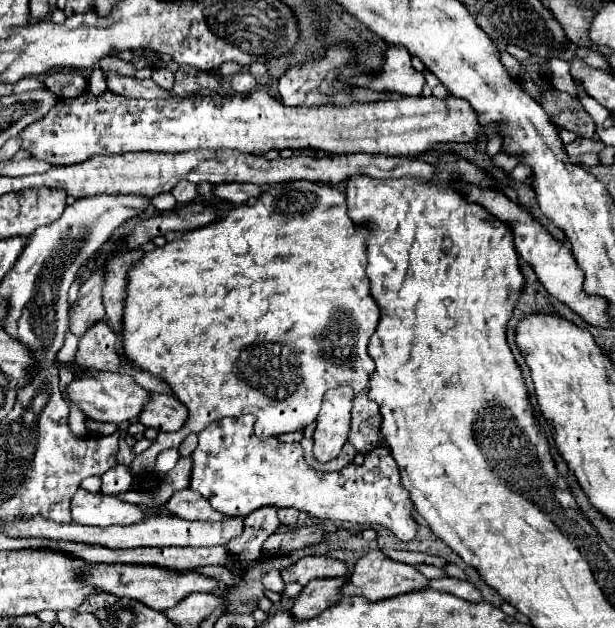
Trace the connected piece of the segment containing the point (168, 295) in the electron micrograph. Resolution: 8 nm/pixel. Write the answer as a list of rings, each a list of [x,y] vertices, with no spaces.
[[[287,182],[287,184],[275,184],[263,190],[259,200],[253,206],[241,204],[235,206],[225,220],[217,220],[213,224],[207,224],[203,228],[185,232],[181,238],[167,242],[161,248],[155,248],[151,252],[145,252],[135,266],[131,266],[127,274],[127,286],[125,286],[125,310],[123,310],[123,326],[121,326],[121,342],[123,342],[123,354],[125,358],[139,370],[145,370],[163,382],[173,390],[175,398],[183,398],[183,406],[189,410],[187,422],[183,430],[179,432],[161,432],[157,436],[157,442],[151,446],[151,450],[145,450],[143,454],[137,454],[131,472],[133,474],[145,474],[153,470],[153,462],[157,454],[165,448],[179,446],[181,440],[185,440],[189,434],[197,434],[203,428],[207,428],[211,422],[225,418],[225,416],[243,416],[253,414],[257,418],[253,432],[257,438],[271,438],[285,432],[295,432],[297,428],[309,426],[317,414],[323,400],[323,394],[327,388],[349,384],[355,394],[369,390],[369,374],[373,372],[373,360],[367,354],[369,338],[377,326],[379,320],[379,308],[375,300],[369,294],[369,278],[365,274],[367,268],[367,254],[365,254],[365,240],[367,230],[355,230],[355,224],[347,216],[345,208],[345,194],[337,190],[335,186],[327,184],[313,184],[313,182]]]

